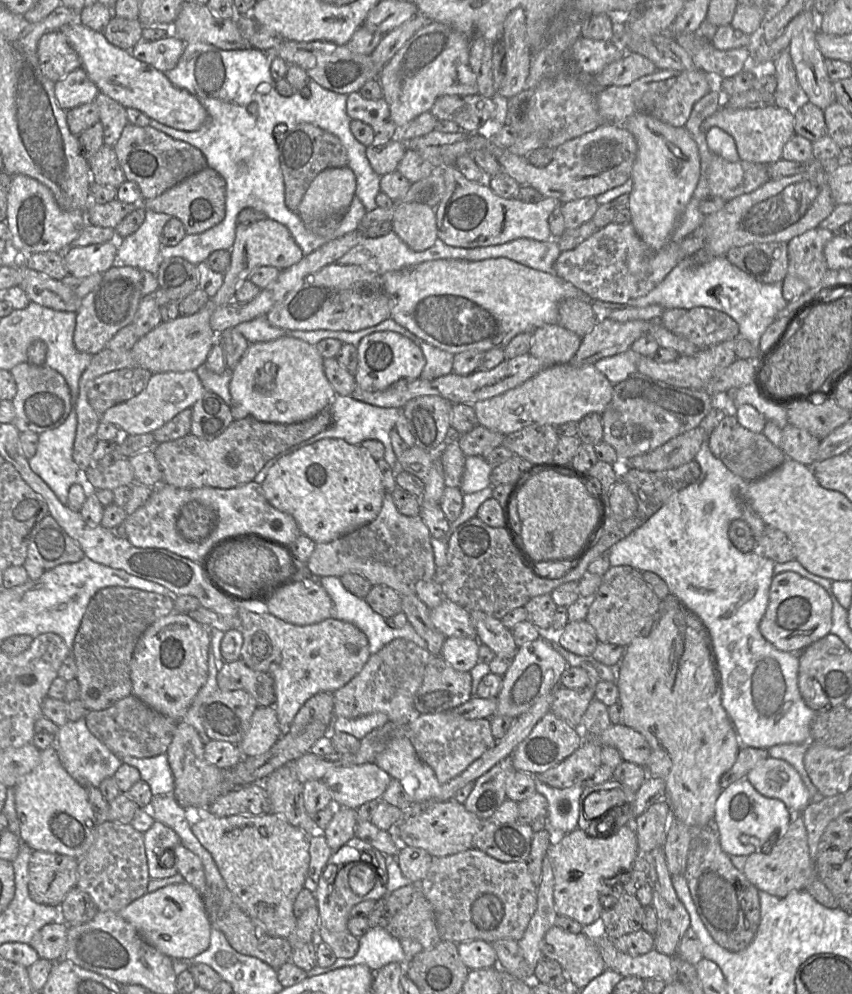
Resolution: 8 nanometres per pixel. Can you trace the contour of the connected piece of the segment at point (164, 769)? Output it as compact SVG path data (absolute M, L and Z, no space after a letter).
M167 753L149 758L123 756L120 759L140 771L141 779L149 784L153 796L173 794L174 777Z

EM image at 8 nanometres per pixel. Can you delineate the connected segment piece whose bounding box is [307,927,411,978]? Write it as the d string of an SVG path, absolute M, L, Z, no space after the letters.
M375 927L359 938L359 949L356 955L349 959L338 959L328 967L314 967L307 972L308 977L314 977L334 971L339 968L366 965L373 972L377 972L390 963L406 966L411 959L407 959L400 941L393 937L386 928Z

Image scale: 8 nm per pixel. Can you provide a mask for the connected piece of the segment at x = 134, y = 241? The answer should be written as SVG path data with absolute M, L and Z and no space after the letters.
M146 210L145 220L134 233L123 238L117 238L117 263L121 265L133 266L140 270L146 270L151 274L157 274L163 259L160 254L161 233L164 225L172 216L165 213Z

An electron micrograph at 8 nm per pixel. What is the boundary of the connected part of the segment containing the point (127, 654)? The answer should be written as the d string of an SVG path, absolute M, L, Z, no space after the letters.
M109 586L92 596L71 650L77 666L79 699L88 711L105 710L132 694L131 660L140 636L159 618L174 611L175 602L169 596L137 588Z

